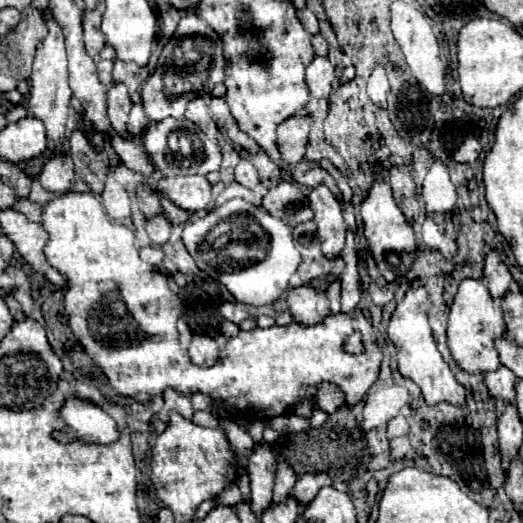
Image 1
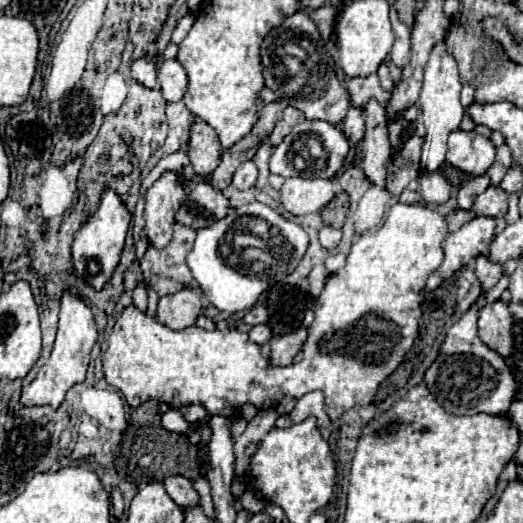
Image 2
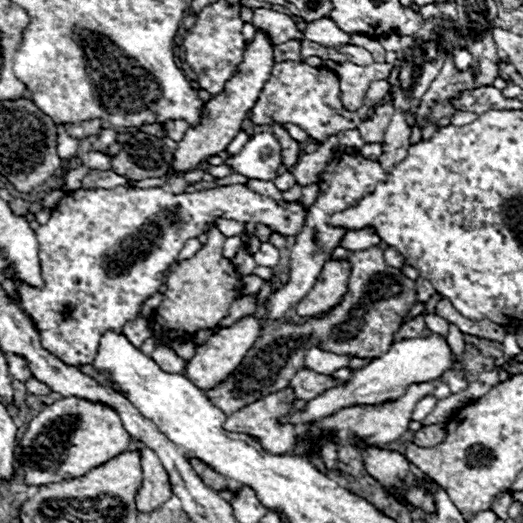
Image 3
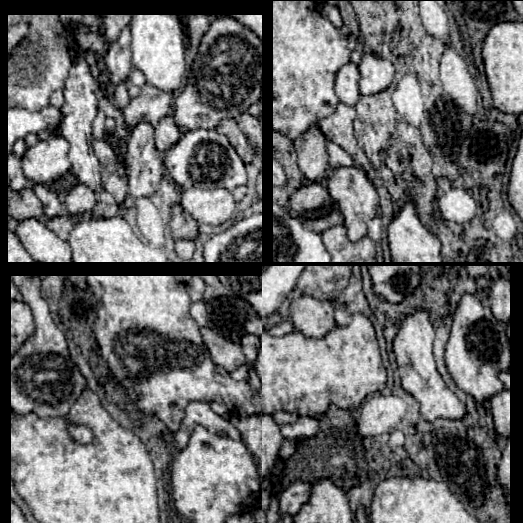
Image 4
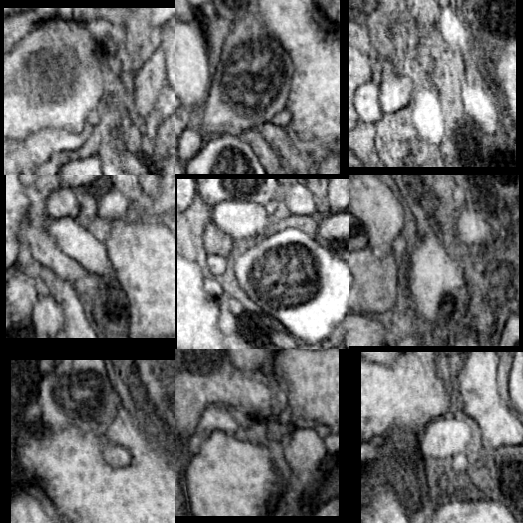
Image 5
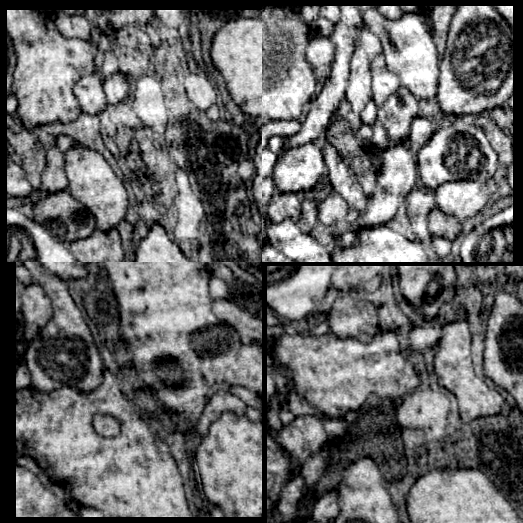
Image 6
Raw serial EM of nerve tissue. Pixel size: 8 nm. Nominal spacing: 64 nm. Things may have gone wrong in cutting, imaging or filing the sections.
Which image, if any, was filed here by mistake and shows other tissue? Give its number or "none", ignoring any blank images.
3

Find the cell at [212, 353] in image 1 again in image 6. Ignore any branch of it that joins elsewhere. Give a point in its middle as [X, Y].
[251, 329]

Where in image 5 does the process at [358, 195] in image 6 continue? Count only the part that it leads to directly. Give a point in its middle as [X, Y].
[125, 175]

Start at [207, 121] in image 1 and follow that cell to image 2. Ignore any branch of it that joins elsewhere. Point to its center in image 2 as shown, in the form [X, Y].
[290, 117]

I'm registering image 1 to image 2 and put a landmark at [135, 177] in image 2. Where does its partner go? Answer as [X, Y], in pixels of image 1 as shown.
[354, 175]

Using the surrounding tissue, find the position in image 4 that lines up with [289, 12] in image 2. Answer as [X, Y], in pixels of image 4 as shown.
[234, 24]

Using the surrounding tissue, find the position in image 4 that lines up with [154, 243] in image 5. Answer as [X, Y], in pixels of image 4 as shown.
[117, 244]

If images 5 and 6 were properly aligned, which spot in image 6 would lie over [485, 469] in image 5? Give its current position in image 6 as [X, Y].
[463, 439]

